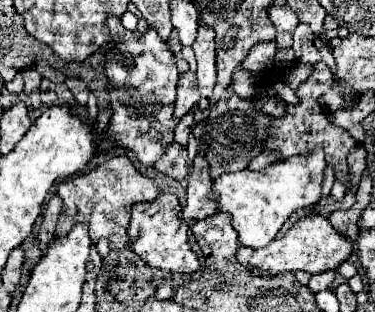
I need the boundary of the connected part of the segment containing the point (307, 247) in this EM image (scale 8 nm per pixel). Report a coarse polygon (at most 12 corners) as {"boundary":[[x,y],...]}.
{"boundary":[[310,215],[262,249],[240,247],[258,275],[324,273],[352,255],[326,217]]}

